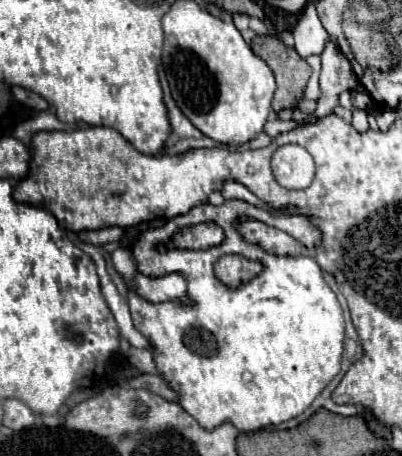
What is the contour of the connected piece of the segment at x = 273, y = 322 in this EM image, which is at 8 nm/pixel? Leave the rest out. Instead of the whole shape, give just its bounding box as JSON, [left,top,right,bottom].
[129,199,345,431]

